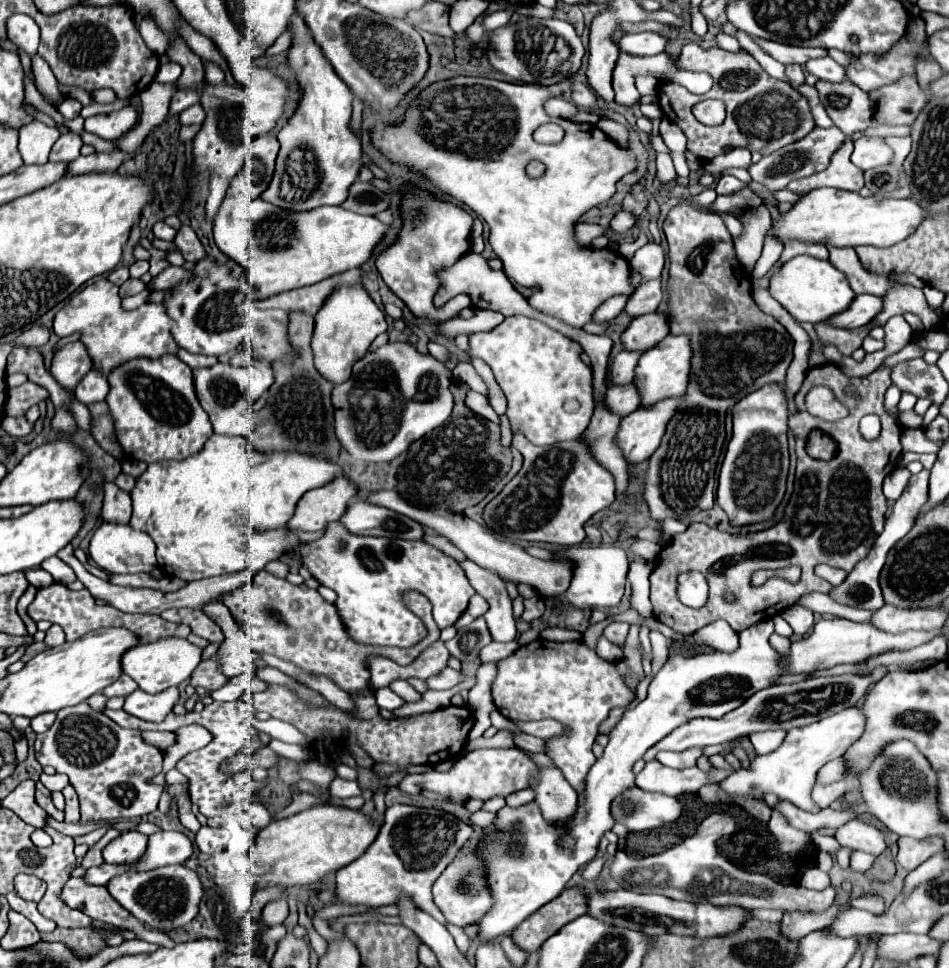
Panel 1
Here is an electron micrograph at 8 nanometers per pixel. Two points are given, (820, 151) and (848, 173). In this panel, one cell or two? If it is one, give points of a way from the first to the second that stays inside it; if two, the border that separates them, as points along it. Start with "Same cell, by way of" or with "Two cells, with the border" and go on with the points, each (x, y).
Two cells, with the border (787, 188), (790, 182), (797, 179), (805, 179), (826, 170), (830, 165), (833, 155), (847, 141), (851, 141)

